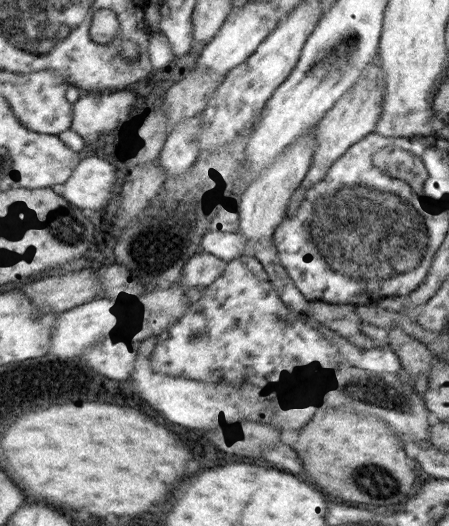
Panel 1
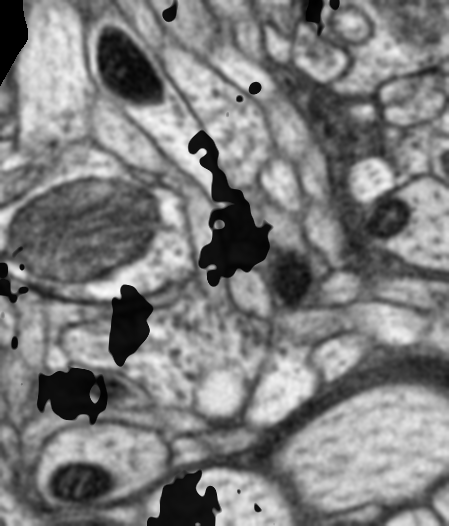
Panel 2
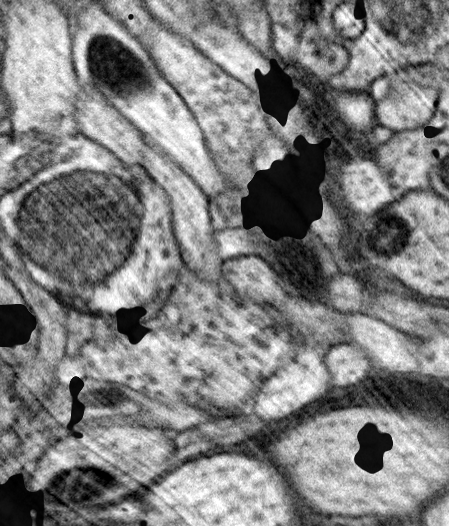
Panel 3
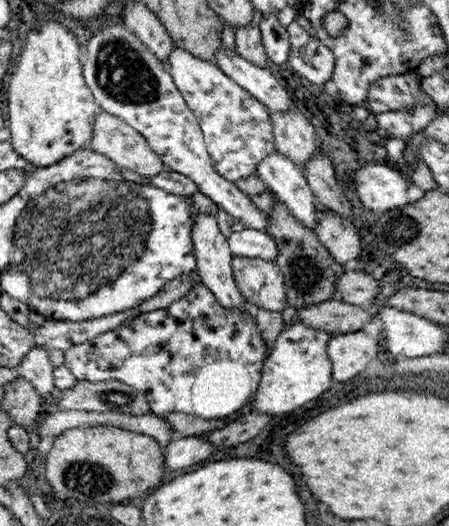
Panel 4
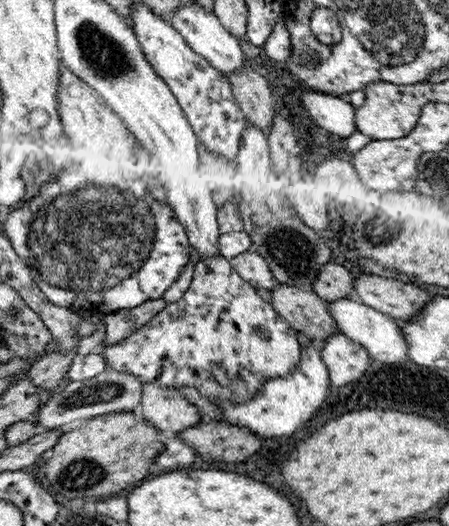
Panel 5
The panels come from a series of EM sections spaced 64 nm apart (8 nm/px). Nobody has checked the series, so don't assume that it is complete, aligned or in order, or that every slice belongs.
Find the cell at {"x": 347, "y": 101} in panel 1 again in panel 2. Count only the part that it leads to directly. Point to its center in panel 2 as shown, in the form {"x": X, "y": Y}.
{"x": 112, "y": 130}

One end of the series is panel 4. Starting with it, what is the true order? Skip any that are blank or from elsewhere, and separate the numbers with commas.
4, 2, 3, 5, 1

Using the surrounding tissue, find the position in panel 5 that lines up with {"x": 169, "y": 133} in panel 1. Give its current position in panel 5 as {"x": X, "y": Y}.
{"x": 262, "y": 128}

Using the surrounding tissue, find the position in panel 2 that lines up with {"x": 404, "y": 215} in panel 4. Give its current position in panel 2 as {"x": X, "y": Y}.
{"x": 393, "y": 200}

